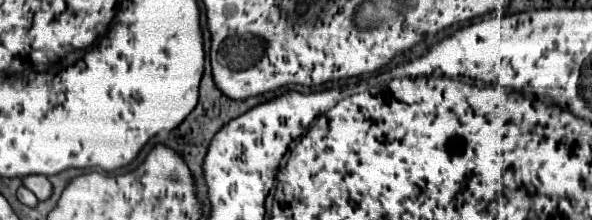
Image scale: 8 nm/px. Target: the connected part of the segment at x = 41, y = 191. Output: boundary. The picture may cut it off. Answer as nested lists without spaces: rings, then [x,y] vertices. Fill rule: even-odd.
[[[28,177],[28,179],[22,179],[24,185],[40,199],[40,201],[48,201],[50,195],[52,195],[52,185],[46,177]]]

